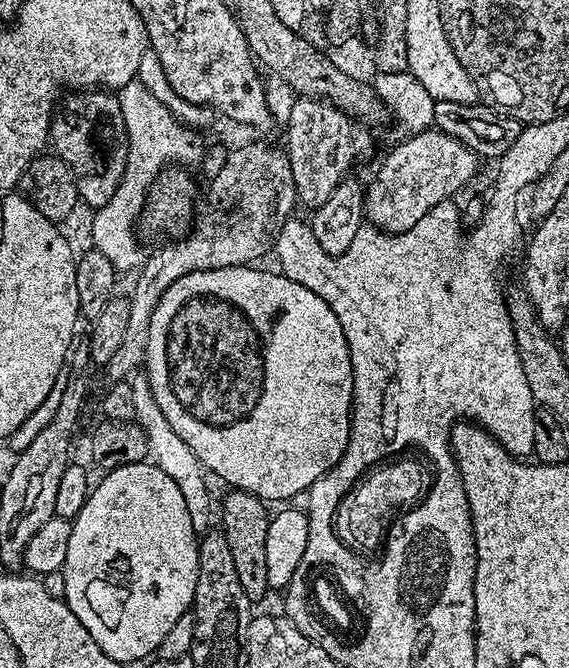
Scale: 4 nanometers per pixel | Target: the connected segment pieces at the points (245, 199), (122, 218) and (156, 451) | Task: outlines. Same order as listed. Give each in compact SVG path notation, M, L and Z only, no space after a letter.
M262 141L259 146L254 148L246 148L234 156L225 155L222 160L223 164L215 174L210 188L208 190L208 200L211 209L207 212L204 221L197 219L194 224L194 231L191 231L187 236L177 239L172 242L172 245L166 247L163 251L160 250L152 255L149 259L145 259L139 278L134 288L134 298L131 297L130 306L131 314L129 325L126 328L125 341L122 346L118 346L118 351L114 354L108 365L108 371L114 378L124 378L134 373L147 359L148 344L149 344L149 324L150 318L153 317L153 310L157 308L158 302L165 294L166 290L174 284L174 282L185 277L186 274L197 272L204 269L222 269L229 268L232 265L247 265L258 262L265 252L267 246L269 249L270 240L267 240L270 232L270 225L273 225L272 205L274 190L280 186L278 184L264 184L266 180L274 180L280 176L274 174L286 174L286 165L289 158L283 149L269 148L265 141Z
M139 79L132 80L126 87L119 89L118 95L122 118L126 118L128 161L122 182L114 190L114 198L110 198L105 208L95 209L91 247L106 254L117 273L124 274L131 268L136 270L141 267L140 244L136 241L136 219L143 212L145 215L154 185L169 166L183 166L188 169L202 163L204 148L192 141L193 133Z
M144 390L140 397L135 397L134 403L136 420L148 433L151 463L157 464L166 474L170 474L170 478L174 478L174 486L178 486L178 490L182 490L182 498L186 498L186 508L190 510L194 530L198 534L207 533L213 527L212 492L208 489L209 477L204 465L200 463L194 450L190 450L190 446L186 446L186 442L182 442L182 438L174 432L174 426L170 426L170 422L166 420L166 414L160 409L152 391Z

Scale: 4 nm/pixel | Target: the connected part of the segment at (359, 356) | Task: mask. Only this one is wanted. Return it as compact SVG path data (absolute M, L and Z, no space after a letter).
M443 200L438 206L434 206L410 230L389 234L374 227L370 232L364 232L364 240L354 238L353 244L345 253L340 256L332 256L322 250L318 244L318 238L308 240L308 231L312 229L311 223L288 218L283 221L284 229L280 232L280 237L274 240L274 250L276 246L276 256L280 259L279 271L291 280L296 280L306 290L314 290L318 298L322 298L334 310L342 330L346 334L346 342L350 350L352 359L352 433L348 436L348 449L344 452L348 456L360 456L360 444L368 440L376 452L388 452L388 448L400 448L400 444L409 444L408 424L444 424L448 416L454 416L458 422L475 422L481 428L487 428L493 436L503 437L503 432L508 432L511 428L535 429L538 420L532 417L534 401L532 398L530 385L523 372L522 358L516 348L515 327L511 324L511 314L508 312L508 303L504 288L500 285L500 275L504 272L504 266L511 262L516 256L516 251L521 251L520 234L522 234L522 224L479 224L469 236L460 237L460 224L456 221L456 208L452 200Z

